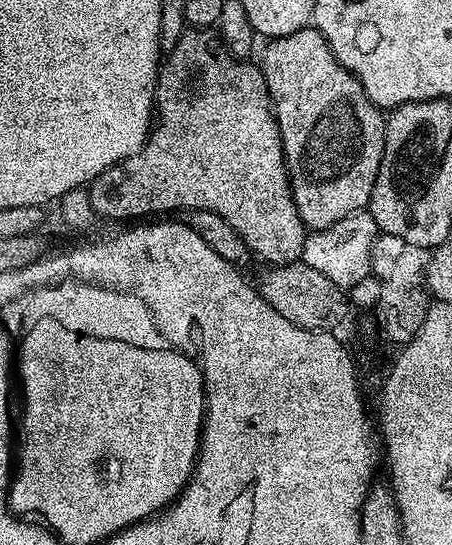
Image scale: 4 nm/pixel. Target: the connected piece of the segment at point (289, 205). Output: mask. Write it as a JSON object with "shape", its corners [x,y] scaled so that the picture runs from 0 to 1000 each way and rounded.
{"shape":[[[414,55],[403,61],[398,77],[389,81],[365,108],[356,112],[350,136],[350,158],[341,163],[341,187],[345,193],[345,226],[327,244],[327,255],[314,266],[314,273],[301,283],[292,283],[279,294],[252,301],[239,312],[230,312],[197,339],[195,354],[199,372],[221,391],[237,396],[252,407],[288,407],[299,400],[332,400],[338,389],[350,393],[394,393],[400,382],[427,387],[467,387],[487,398],[502,402],[509,415],[535,433],[540,444],[551,451],[555,464],[580,477],[591,477],[597,488],[617,488],[662,483],[668,475],[668,461],[675,457],[675,440],[681,420],[668,409],[664,393],[655,385],[650,358],[642,347],[642,319],[633,314],[633,297],[624,284],[624,248],[615,237],[615,218],[606,215],[606,194],[597,187],[597,167],[588,156],[588,145],[577,123],[562,114],[538,114],[515,103],[500,90],[500,83],[471,57],[465,55]]]}

